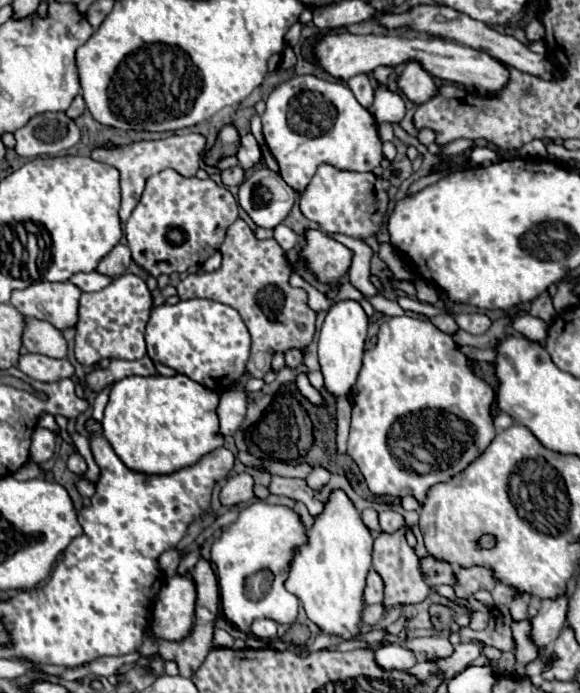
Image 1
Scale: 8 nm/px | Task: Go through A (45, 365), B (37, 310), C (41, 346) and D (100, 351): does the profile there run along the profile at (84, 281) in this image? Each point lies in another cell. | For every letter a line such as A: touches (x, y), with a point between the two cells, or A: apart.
A: apart
B: touches (76, 285)
C: apart
D: touches (98, 290)

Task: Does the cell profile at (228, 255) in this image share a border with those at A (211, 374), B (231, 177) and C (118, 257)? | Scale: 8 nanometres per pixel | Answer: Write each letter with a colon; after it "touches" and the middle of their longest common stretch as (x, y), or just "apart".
A: touches (239, 315)
B: apart
C: apart

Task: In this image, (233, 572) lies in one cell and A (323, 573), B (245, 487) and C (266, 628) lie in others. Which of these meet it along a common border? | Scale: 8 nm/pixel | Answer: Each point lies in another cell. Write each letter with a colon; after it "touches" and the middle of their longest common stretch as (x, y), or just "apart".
A: touches (289, 569)
B: touches (248, 504)
C: touches (261, 618)

